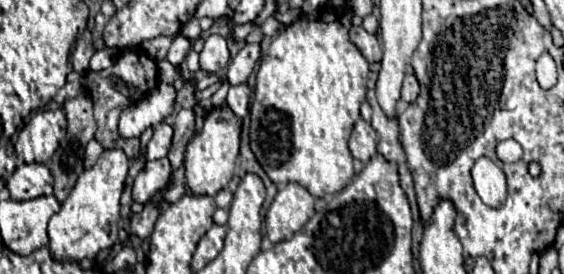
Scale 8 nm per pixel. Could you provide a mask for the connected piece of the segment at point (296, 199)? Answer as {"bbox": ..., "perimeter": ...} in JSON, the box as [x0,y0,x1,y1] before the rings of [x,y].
{"bbox":[265,183,315,243],"perimeter":[[[287,183],[279,189],[265,213],[265,233],[271,243],[291,239],[311,219],[315,197],[299,183]]]}

